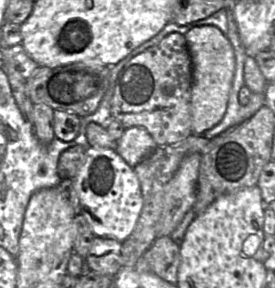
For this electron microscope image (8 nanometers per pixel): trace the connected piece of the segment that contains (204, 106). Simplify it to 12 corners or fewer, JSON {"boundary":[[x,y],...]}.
{"boundary":[[191,28],[195,134],[224,116],[235,72],[228,37]]}

